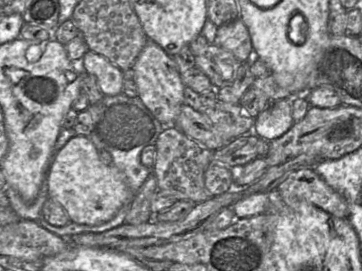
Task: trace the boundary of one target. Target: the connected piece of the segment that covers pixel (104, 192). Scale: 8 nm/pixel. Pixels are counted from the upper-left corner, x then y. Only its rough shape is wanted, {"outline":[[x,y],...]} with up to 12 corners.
{"outline":[[87,136],[47,172],[48,197],[71,222],[100,225],[132,193]]}

